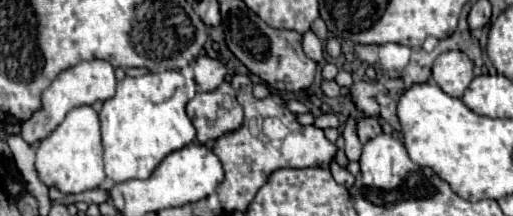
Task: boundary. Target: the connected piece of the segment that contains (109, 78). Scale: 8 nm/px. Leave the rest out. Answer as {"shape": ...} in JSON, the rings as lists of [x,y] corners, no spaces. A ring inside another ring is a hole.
{"shape":[[[91,60],[91,62],[79,62],[71,68],[67,68],[65,72],[61,72],[53,84],[43,92],[43,108],[39,112],[35,112],[27,122],[21,124],[21,136],[25,142],[33,144],[37,140],[47,138],[59,124],[61,120],[67,116],[69,110],[83,106],[83,104],[93,104],[97,100],[105,102],[109,98],[115,96],[115,70],[107,60]]]}

